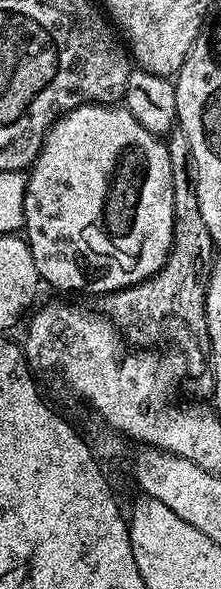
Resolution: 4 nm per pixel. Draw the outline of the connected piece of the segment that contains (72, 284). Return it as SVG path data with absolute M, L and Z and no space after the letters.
M86 103L84 107L68 111L52 125L43 148L39 150L39 156L29 168L23 222L25 238L27 244L31 246L37 273L46 286L48 283L59 291L88 291L88 296L94 297L105 295L109 291L121 291L155 275L163 267L168 253L171 252L173 237L173 173L169 169L166 142L160 136L149 133L149 129L145 129L145 125L141 125L141 121L137 121L137 117L133 117L133 113L123 105Z

